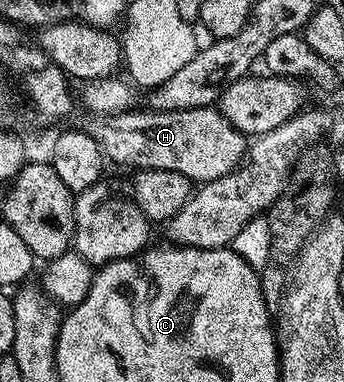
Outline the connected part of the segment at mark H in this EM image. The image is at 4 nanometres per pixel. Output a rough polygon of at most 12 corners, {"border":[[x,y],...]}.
{"border":[[215,105],[85,117],[109,163],[193,184],[250,145]]}

